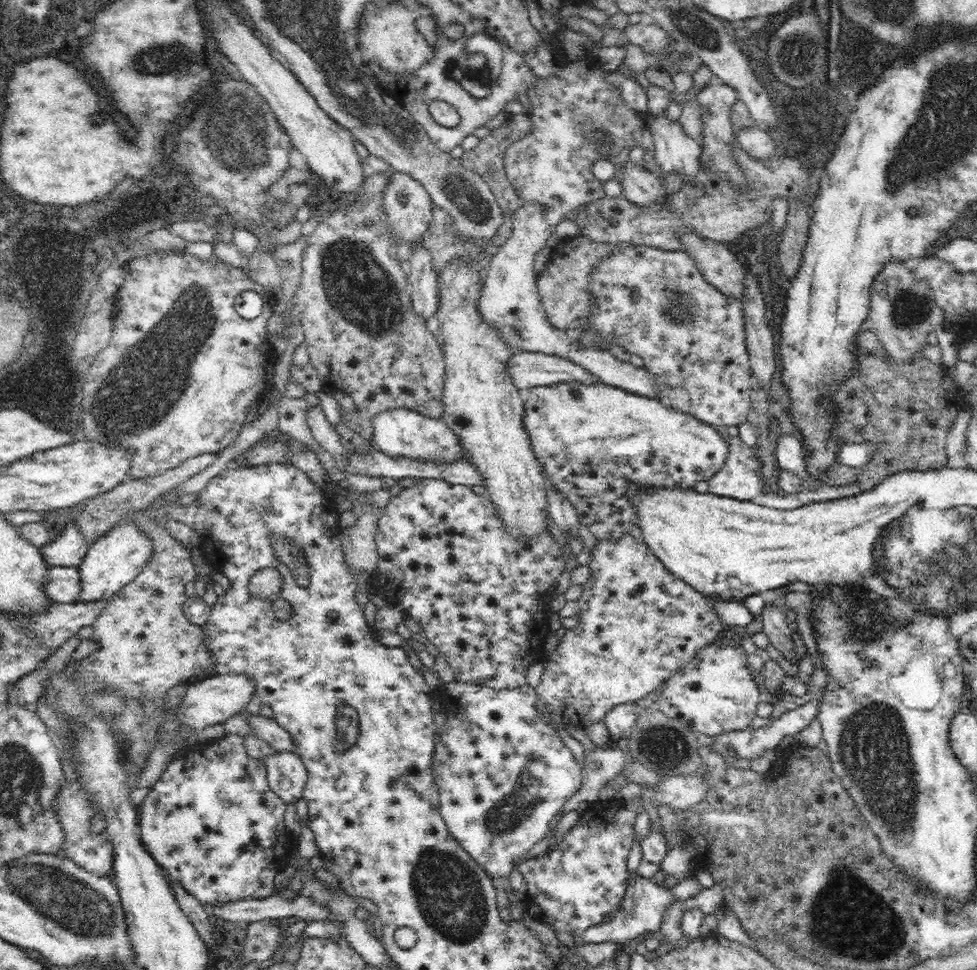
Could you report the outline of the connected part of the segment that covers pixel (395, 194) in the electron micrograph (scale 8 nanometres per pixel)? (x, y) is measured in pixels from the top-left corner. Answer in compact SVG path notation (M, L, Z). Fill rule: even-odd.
M393 170L390 177L391 181L385 188L388 225L390 225L392 233L399 240L399 244L406 244L409 241L420 241L433 220L430 193L411 174L401 172L400 170Z

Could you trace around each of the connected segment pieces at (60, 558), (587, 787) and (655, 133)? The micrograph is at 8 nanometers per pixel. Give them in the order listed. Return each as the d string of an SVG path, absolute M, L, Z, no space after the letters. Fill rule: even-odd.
M68 526L64 534L50 538L50 541L39 548L39 553L48 567L67 566L76 567L88 550L86 541L76 531L74 526Z
M594 746L590 752L584 750L581 766L581 787L572 798L560 809L560 815L564 816L570 810L576 810L580 802L592 802L598 799L600 788L614 779L620 768L624 765L629 753L624 753L617 747L597 748Z
M665 110L658 112L658 114L651 114L648 112L647 127L651 132L655 144L655 157L662 167L661 176L664 178L671 172L679 173L684 182L690 179L698 172L698 158L702 154L701 145L698 144L685 130L680 119L670 120L666 115Z

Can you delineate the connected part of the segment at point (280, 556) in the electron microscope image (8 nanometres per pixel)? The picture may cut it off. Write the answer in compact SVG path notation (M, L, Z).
M270 530L266 535L274 559L288 569L296 585L306 588L311 583L311 574L304 549L279 530Z

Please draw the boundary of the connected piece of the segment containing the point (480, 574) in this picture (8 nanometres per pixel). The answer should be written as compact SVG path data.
M420 478L412 487L402 488L397 497L389 500L389 506L377 522L378 530L375 532L375 541L380 553L380 562L375 570L373 584L376 592L381 593L387 599L397 599L406 608L420 626L424 628L429 642L445 655L445 658L453 668L455 679L478 685L490 686L496 690L514 689L527 683L528 668L532 664L542 661L544 654L544 640L548 636L548 608L544 602L544 596L548 596L555 588L556 578L568 569L570 565L564 565L568 561L568 554L562 553L562 547L556 542L556 538L548 531L547 526L540 528L536 534L526 536L523 532L511 532L504 520L503 511L496 507L491 495L486 492L476 494L472 487L454 485L438 478Z

